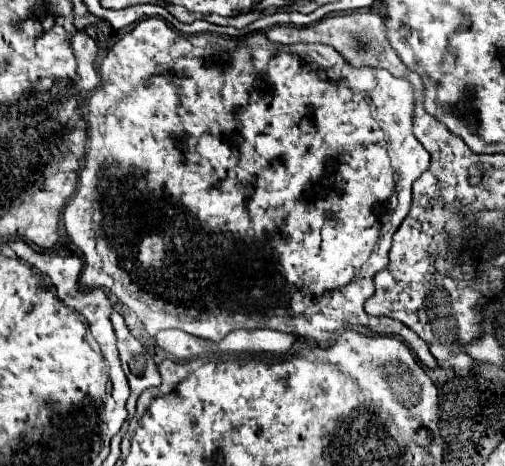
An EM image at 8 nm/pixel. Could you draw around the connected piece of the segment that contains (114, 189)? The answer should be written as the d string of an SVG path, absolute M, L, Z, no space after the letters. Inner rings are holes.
M152 17L152 19L140 21L132 31L128 31L102 59L100 63L102 81L98 89L86 101L88 143L86 143L84 167L80 171L76 195L70 197L64 209L64 227L68 231L68 237L84 253L84 259L86 259L82 285L108 287L124 305L128 305L138 315L148 335L152 337L162 329L182 329L196 337L204 337L204 327L208 327L208 319L232 319L232 323L268 323L266 329L278 329L278 331L294 333L300 337L310 337L314 341L332 339L332 335L340 327L362 325L374 333L402 339L426 367L436 367L436 359L432 357L428 343L422 341L410 327L384 315L372 317L364 311L364 301L374 295L374 275L388 265L392 235L400 227L404 217L408 215L410 199L412 199L412 183L430 167L428 151L420 145L420 141L412 133L412 111L414 111L412 85L406 79L392 77L384 69L356 69L356 67L350 69L350 65L346 65L346 61L342 59L342 63L338 61L338 69L344 77L348 77L348 85L354 91L358 91L354 93L338 71L326 67L322 55L316 51L316 43L272 45L262 33L246 35L240 39L232 39L232 37L222 37L222 39L226 43L224 53L192 55L196 47L200 47L200 51L208 51L208 35L180 35L178 31L170 29L162 19ZM224 115L236 117L236 127L220 127L220 123L224 125ZM388 156L391 156L391 165ZM394 189L398 193L398 207L390 215L390 221L384 221L386 219L384 207L390 201ZM84 215L88 217L90 231L84 231ZM116 245L122 247L118 255L116 255L116 249L112 249ZM150 245L158 245L156 249L160 249L160 255L162 255L160 259L148 259L146 249Z

